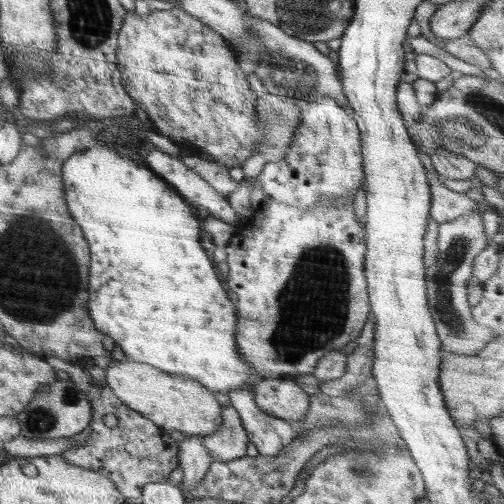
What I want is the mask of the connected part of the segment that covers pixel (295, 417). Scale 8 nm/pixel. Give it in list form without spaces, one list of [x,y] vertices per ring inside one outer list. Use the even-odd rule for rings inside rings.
[[[267,378],[253,386],[254,400],[262,412],[291,422],[299,421],[310,408],[310,396],[295,378]]]

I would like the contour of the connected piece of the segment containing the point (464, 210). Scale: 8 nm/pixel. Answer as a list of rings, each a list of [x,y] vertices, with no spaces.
[[[414,139],[412,141],[417,146],[417,152],[420,154],[420,160],[426,171],[426,179],[431,192],[429,216],[439,224],[450,222],[456,217],[471,213],[472,211],[478,211],[482,216],[487,205],[477,203],[466,197],[465,193],[457,193],[446,188],[443,181],[438,179],[438,174],[430,156],[422,150],[418,140]]]

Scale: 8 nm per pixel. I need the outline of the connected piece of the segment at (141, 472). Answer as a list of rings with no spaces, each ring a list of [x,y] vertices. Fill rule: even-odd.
[[[92,380],[91,383],[88,400],[91,400],[91,406],[94,408],[92,432],[84,445],[62,452],[62,458],[72,466],[110,478],[116,490],[126,499],[140,498],[146,484],[169,482],[170,473],[179,468],[180,451],[180,444],[170,437],[170,431],[148,420],[144,414],[128,408],[109,386],[105,385],[98,390],[93,386]],[[106,414],[114,414],[118,418],[117,426],[109,428],[104,425],[103,418]]]

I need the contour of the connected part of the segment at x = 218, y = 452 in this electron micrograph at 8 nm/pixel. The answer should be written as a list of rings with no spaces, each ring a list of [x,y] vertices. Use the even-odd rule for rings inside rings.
[[[228,405],[221,410],[221,425],[214,433],[202,437],[202,446],[208,450],[214,463],[232,462],[247,454],[248,435],[238,411]]]

